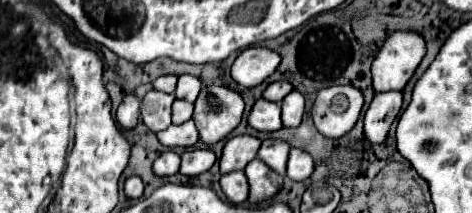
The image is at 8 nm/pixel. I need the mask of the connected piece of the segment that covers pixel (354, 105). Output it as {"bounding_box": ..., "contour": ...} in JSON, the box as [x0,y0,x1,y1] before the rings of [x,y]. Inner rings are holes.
{"bounding_box":[311,85,363,139],"contour":[[[333,85],[329,89],[321,89],[317,101],[311,109],[311,117],[321,135],[337,139],[353,129],[363,109],[363,91],[353,85]],[[337,95],[345,95],[349,105],[345,111],[335,111],[333,101]]]}

